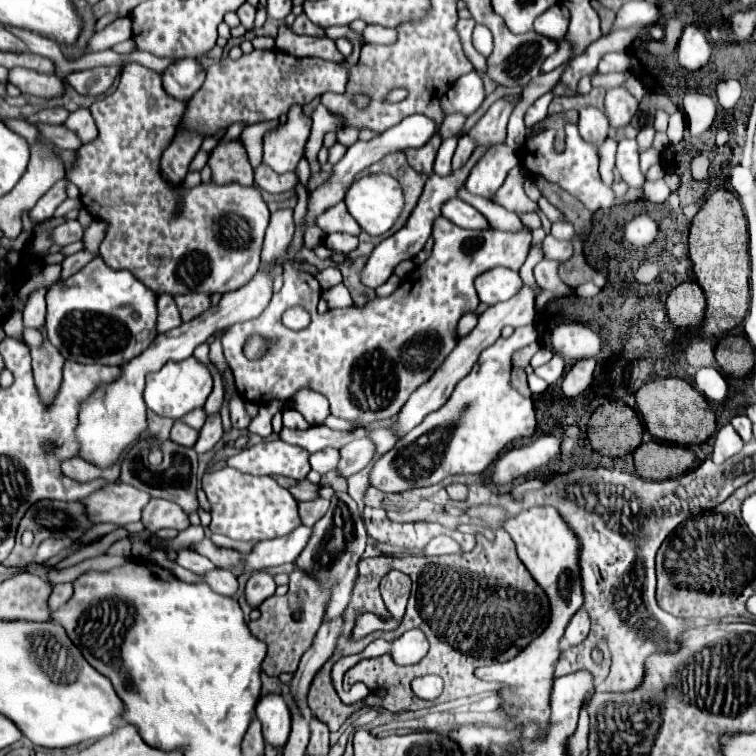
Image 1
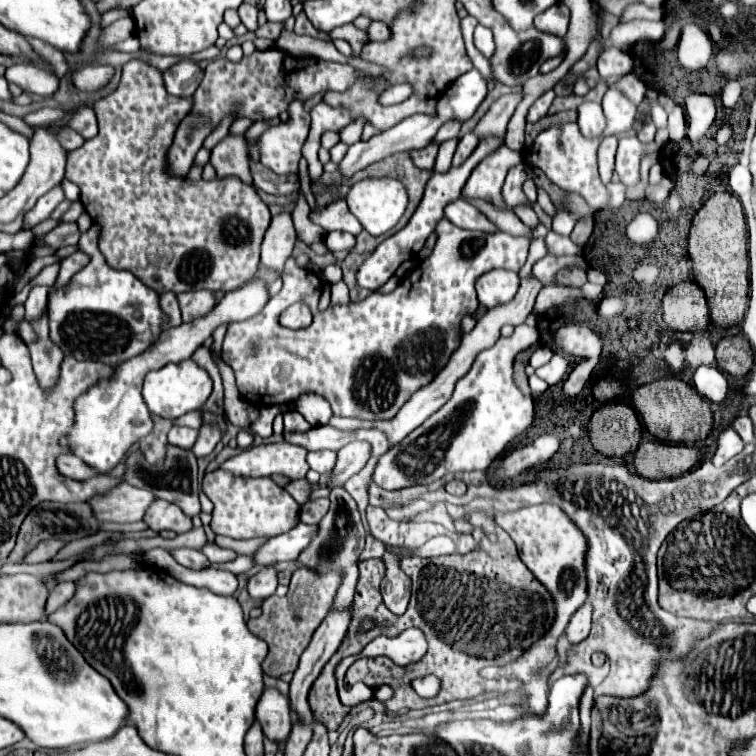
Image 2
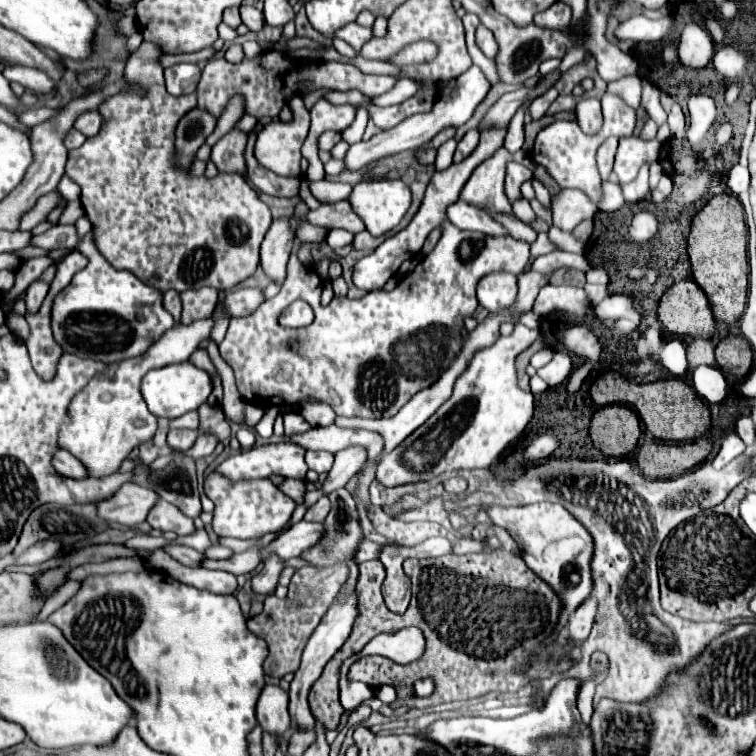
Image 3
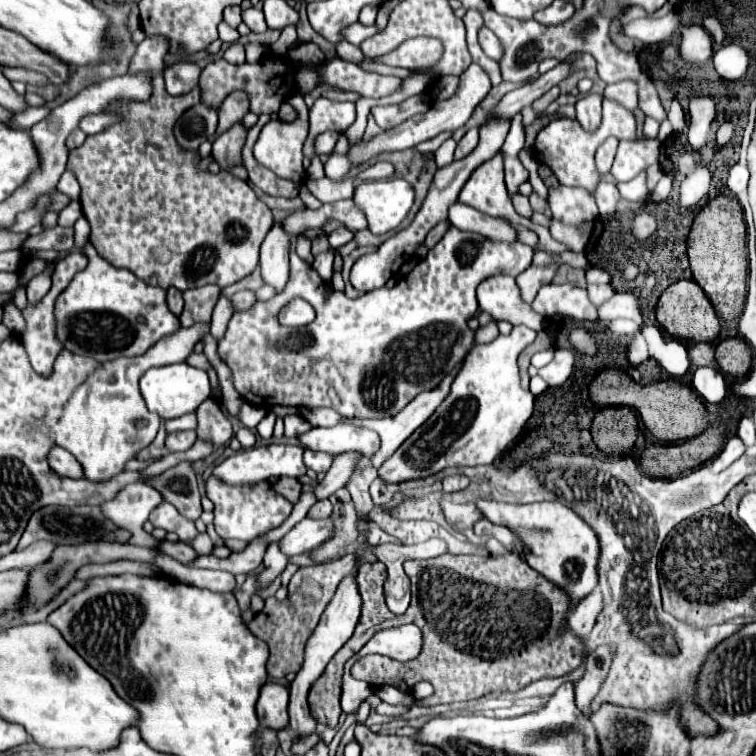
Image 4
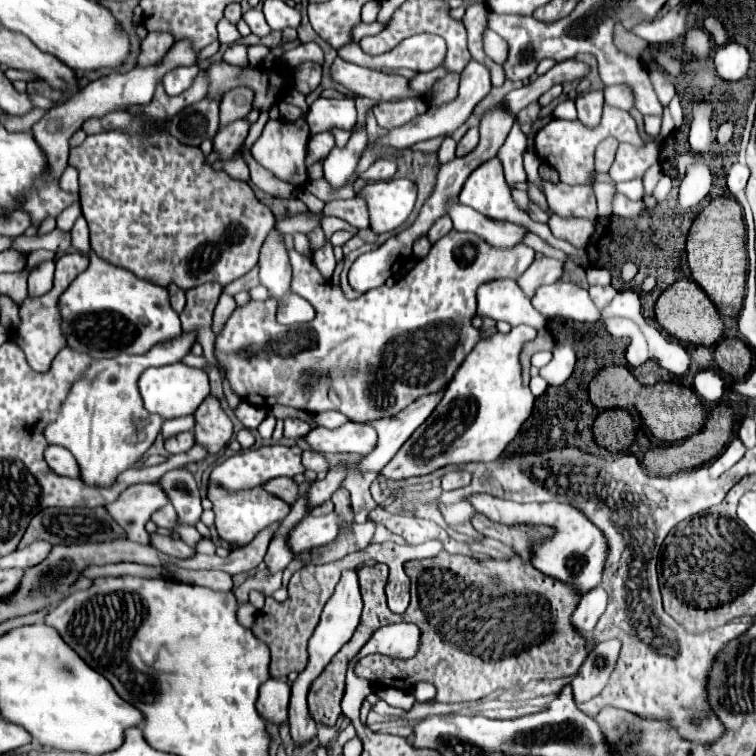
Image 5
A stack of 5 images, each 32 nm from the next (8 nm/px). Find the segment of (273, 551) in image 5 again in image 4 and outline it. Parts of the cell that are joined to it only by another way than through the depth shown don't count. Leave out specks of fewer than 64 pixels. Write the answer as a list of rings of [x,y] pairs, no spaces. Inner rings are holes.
[[[272,542],[268,546],[268,550],[266,550],[266,556],[264,556],[264,566],[266,568],[264,568],[262,576],[260,576],[260,584],[262,586],[270,584],[286,568],[286,564],[288,564],[288,556],[280,550],[278,542]]]

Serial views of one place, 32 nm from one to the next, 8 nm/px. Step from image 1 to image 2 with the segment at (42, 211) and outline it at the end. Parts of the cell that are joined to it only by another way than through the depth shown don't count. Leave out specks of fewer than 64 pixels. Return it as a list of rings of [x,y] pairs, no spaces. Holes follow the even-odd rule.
[[[56,186],[56,188],[52,188],[48,194],[44,194],[38,202],[36,202],[36,206],[24,216],[24,222],[22,222],[22,228],[24,230],[32,230],[36,224],[40,224],[42,220],[46,220],[46,218],[50,218],[50,214],[52,214],[52,210],[60,204],[64,200],[64,194],[62,194],[62,188],[60,186]]]

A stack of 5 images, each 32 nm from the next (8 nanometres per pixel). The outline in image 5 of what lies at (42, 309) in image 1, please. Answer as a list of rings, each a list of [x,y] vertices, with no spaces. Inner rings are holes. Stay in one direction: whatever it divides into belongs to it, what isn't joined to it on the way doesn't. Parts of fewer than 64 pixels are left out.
[[[44,260],[34,266],[34,270],[28,276],[28,294],[30,296],[42,296],[52,288],[54,278],[54,262]]]

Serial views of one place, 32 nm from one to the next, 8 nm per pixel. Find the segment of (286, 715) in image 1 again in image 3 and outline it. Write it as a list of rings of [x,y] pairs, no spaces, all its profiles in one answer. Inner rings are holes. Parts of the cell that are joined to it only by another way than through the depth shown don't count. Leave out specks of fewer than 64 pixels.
[[[264,686],[256,704],[256,718],[258,724],[270,734],[284,734],[290,728],[288,692],[280,686]]]

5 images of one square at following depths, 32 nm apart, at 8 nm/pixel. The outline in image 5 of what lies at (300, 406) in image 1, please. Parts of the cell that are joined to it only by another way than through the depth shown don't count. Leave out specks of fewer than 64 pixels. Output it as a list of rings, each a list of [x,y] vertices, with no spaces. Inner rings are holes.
[[[322,412],[322,414],[316,414],[314,418],[316,418],[316,422],[318,422],[320,426],[330,428],[330,430],[340,428],[342,424],[348,422],[348,418],[346,418],[344,414],[340,414],[340,412]]]

